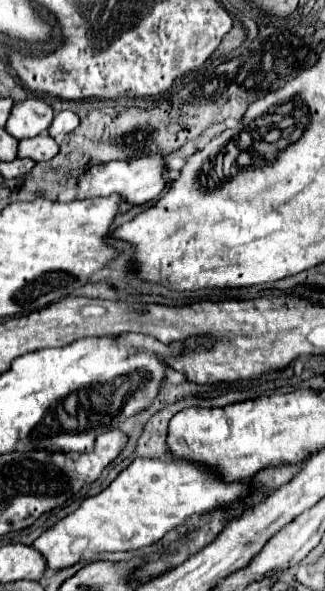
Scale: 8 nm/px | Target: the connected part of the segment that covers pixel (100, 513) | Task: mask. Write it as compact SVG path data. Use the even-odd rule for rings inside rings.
M138 457L102 493L84 499L76 511L44 531L34 541L34 549L46 557L50 569L70 567L82 557L102 551L140 549L160 541L170 529L182 525L188 515L234 503L246 489L246 481L224 483L194 463Z

